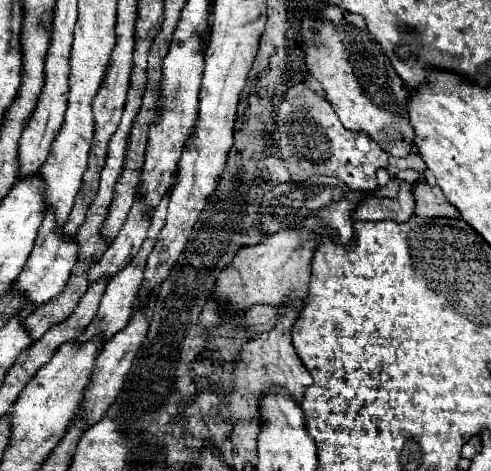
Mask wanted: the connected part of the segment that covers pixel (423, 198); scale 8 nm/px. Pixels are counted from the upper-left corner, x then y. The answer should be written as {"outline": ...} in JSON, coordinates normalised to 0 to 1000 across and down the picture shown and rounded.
{"outline":[[[851,389],[843,401],[847,418],[847,456],[851,461],[912,461],[912,465],[937,465],[937,452],[925,435],[912,431],[904,410],[892,397],[880,397],[872,389]]]}

